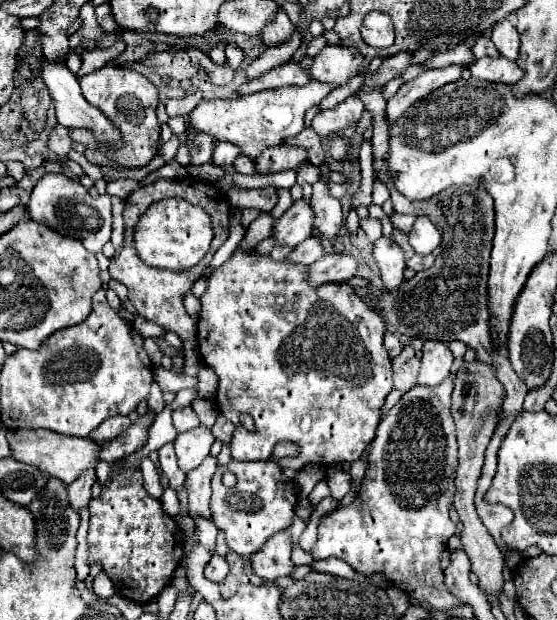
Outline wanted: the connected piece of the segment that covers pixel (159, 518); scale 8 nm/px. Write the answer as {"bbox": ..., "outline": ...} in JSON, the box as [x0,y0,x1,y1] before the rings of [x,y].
{"bbox":[87,468,185,604],"outline":[[[123,468],[109,476],[99,498],[89,502],[89,558],[87,564],[99,562],[103,572],[115,584],[115,592],[137,604],[151,602],[171,584],[175,568],[185,554],[185,534],[179,524],[163,510],[161,502],[151,498],[143,488],[143,476],[137,468]]]}

